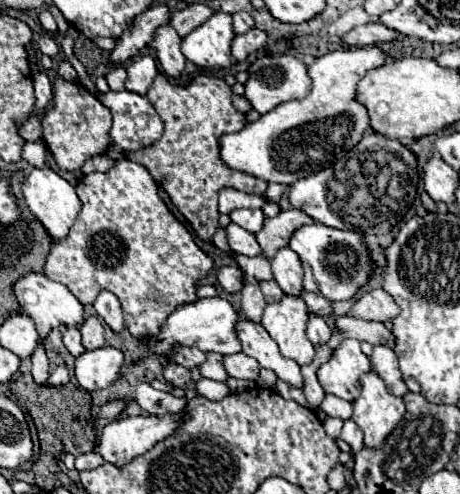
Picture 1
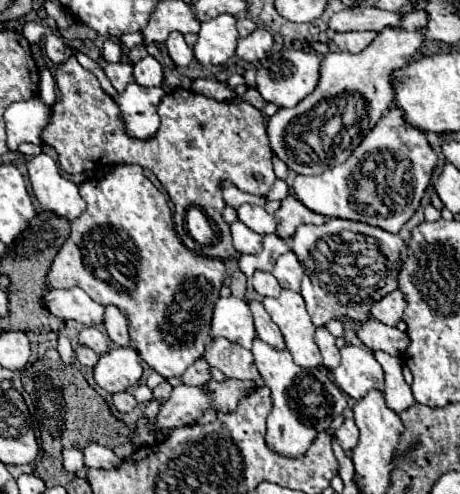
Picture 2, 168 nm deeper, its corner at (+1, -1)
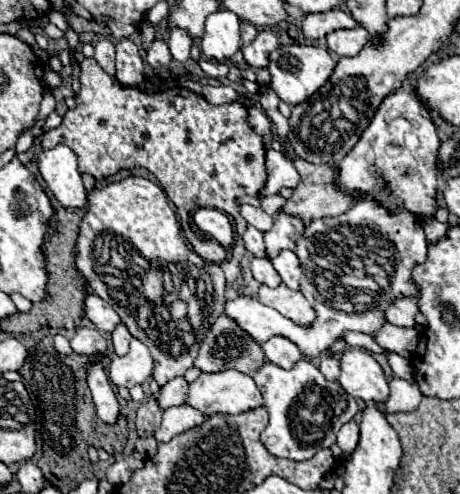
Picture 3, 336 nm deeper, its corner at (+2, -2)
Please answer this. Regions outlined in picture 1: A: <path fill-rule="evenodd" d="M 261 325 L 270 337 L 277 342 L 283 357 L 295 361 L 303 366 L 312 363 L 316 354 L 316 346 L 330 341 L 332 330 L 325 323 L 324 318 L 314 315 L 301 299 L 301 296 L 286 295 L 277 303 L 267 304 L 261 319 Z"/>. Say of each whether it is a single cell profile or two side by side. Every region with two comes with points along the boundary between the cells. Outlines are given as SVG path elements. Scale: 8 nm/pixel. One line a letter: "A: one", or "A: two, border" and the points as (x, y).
A: two, border (310, 312), (305, 326), (305, 333), (306, 337), (315, 346)

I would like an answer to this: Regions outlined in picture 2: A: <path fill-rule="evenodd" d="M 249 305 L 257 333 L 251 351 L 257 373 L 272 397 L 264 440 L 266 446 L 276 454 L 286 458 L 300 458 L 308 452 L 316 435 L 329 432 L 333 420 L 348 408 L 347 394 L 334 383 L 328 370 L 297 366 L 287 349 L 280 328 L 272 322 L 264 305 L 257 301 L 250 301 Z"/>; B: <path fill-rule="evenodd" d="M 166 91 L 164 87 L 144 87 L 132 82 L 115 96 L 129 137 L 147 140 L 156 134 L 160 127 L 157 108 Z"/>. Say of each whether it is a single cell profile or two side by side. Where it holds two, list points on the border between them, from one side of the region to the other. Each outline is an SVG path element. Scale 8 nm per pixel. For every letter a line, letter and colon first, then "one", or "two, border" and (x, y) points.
A: two, border (257, 338), (259, 337), (275, 349), (286, 349)
B: one

